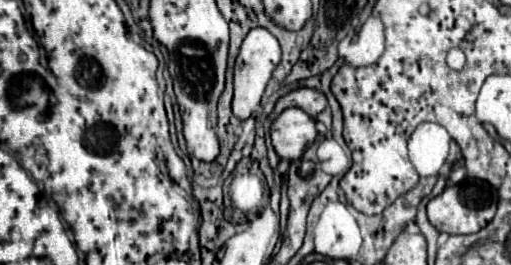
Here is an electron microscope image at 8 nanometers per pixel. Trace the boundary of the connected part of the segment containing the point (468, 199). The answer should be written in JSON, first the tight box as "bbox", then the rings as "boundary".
{"bbox":[427,179,495,233],"boundary":[[[465,179],[459,185],[445,187],[445,191],[433,197],[427,205],[427,215],[437,231],[453,233],[477,233],[495,215],[495,189],[481,179]]]}

